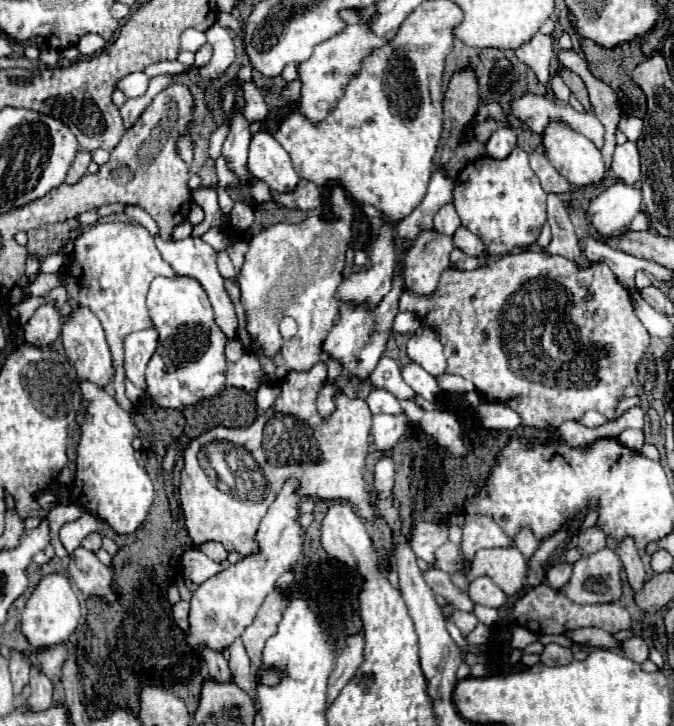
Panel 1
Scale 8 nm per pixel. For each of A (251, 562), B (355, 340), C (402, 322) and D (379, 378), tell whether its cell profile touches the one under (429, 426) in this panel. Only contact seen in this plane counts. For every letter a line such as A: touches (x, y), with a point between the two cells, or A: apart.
A: apart
B: apart
C: apart
D: touches (407, 399)

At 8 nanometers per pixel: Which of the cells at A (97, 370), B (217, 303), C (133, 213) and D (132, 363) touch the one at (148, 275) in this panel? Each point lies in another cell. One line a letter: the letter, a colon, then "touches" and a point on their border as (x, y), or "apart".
A: touches (104, 334)
B: touches (163, 257)
C: touches (143, 227)
D: touches (124, 349)

